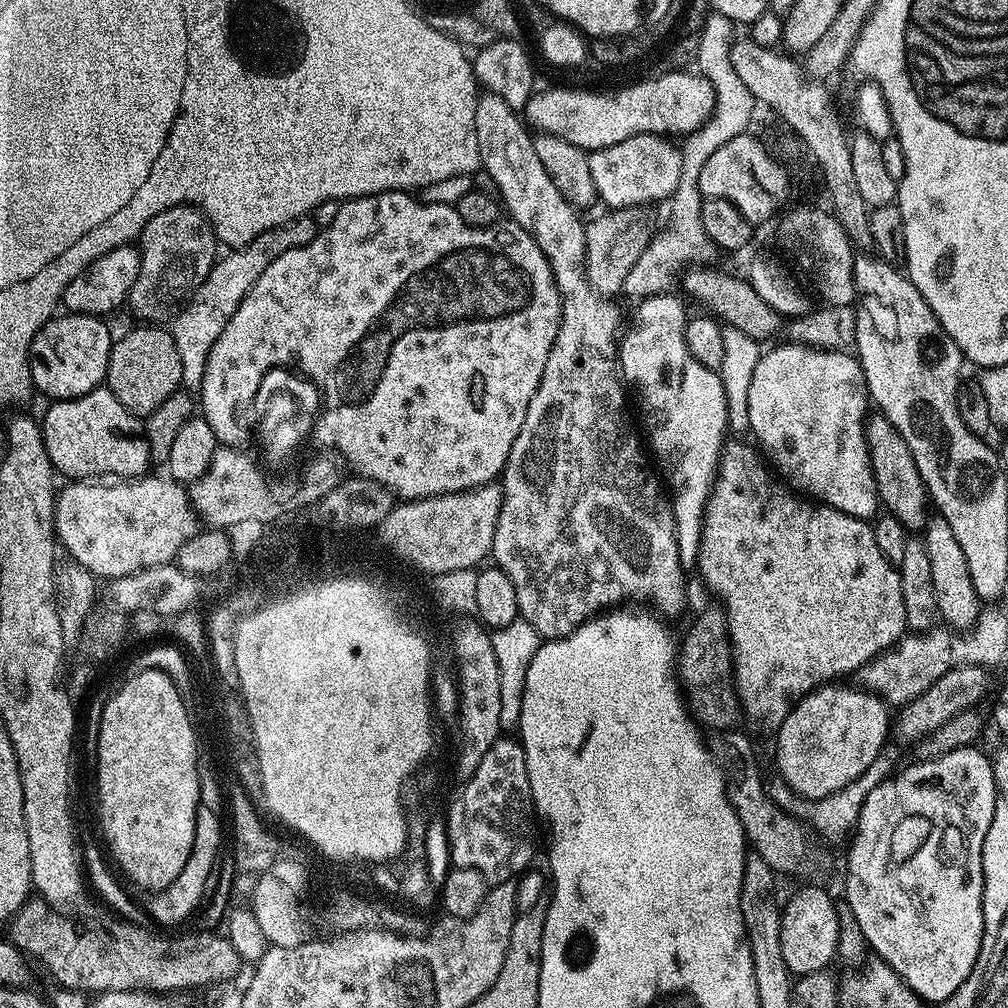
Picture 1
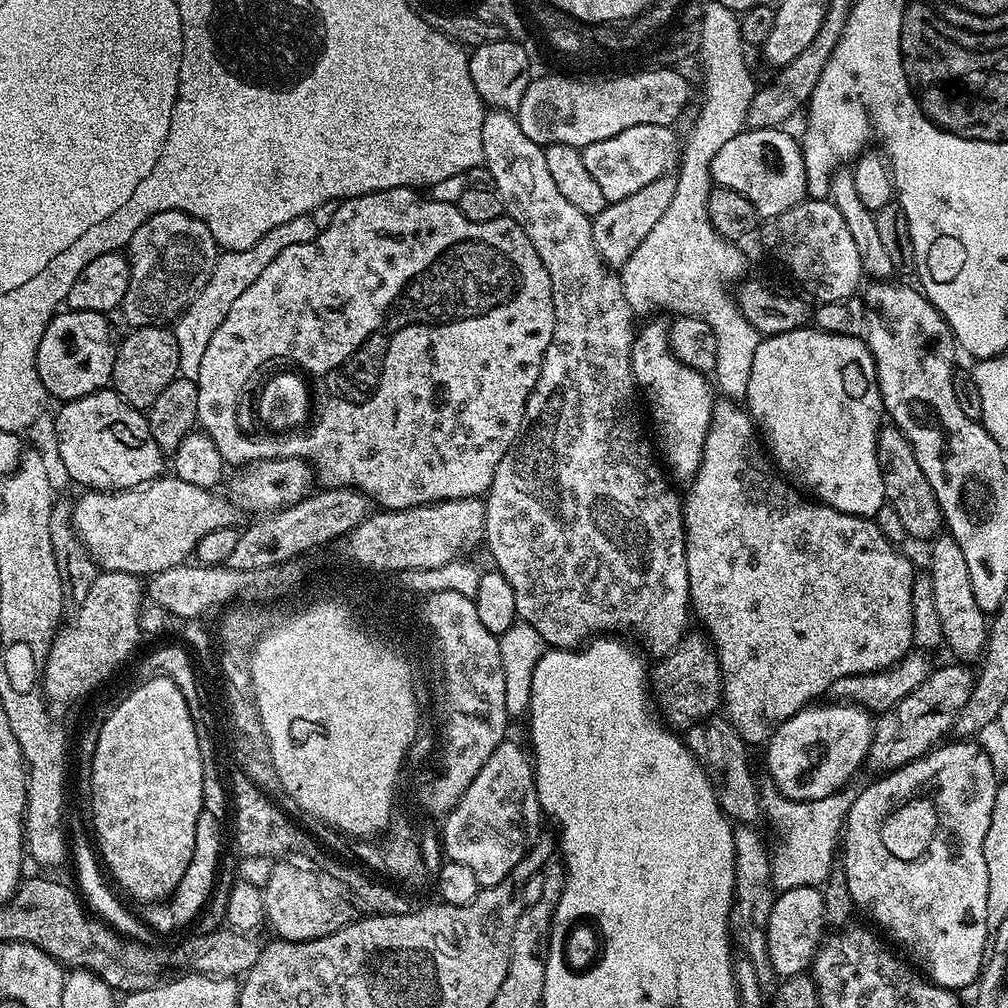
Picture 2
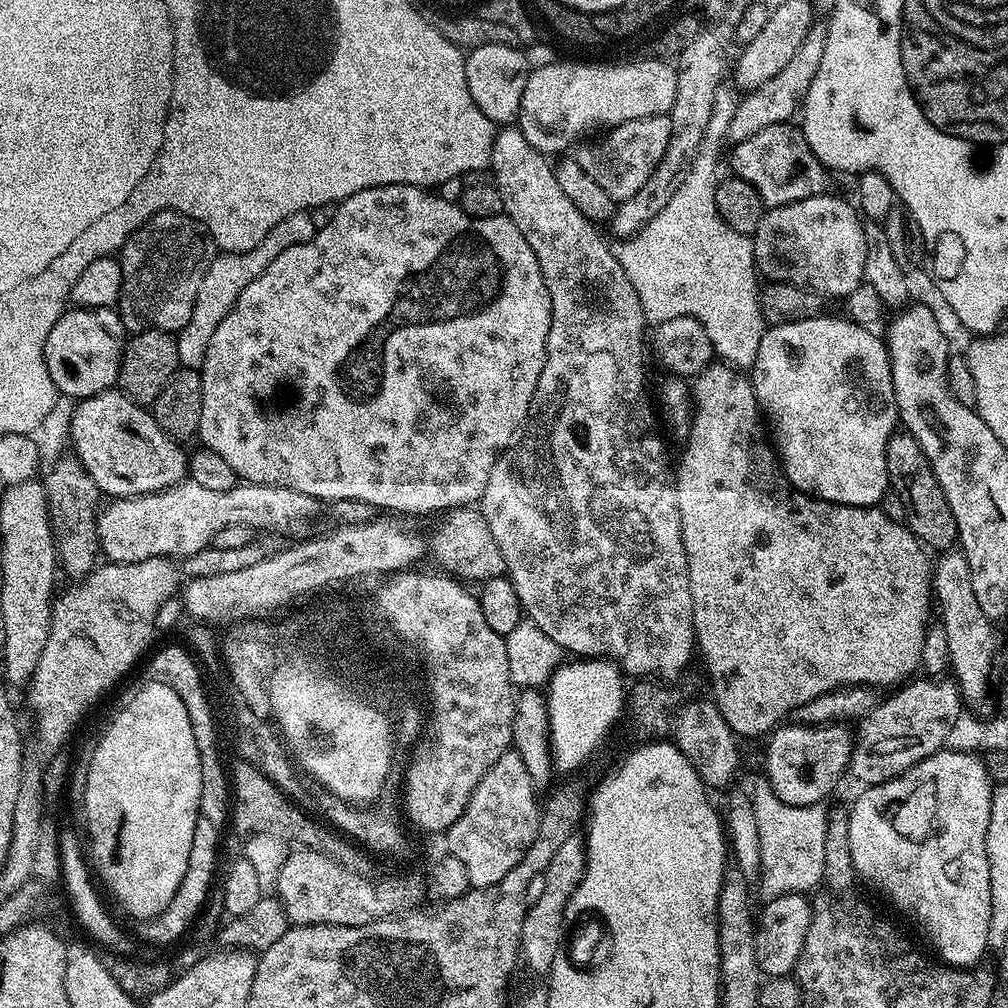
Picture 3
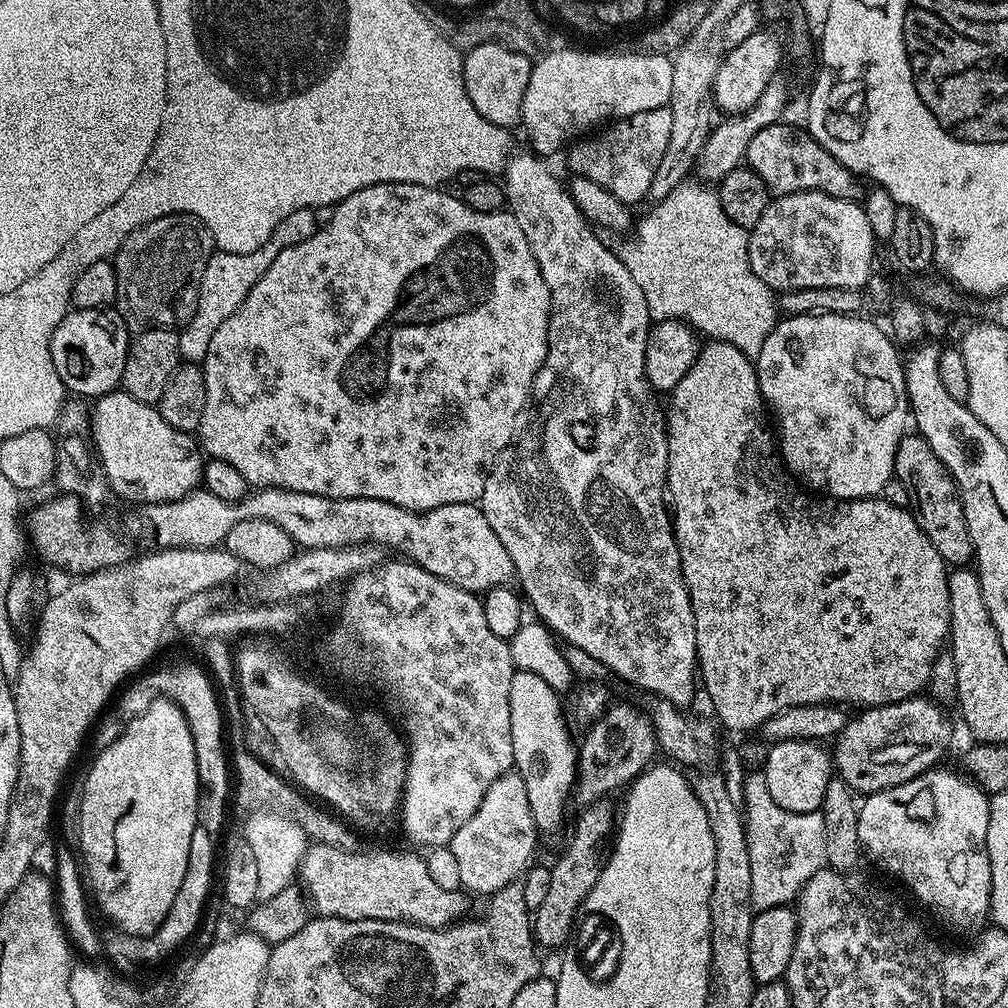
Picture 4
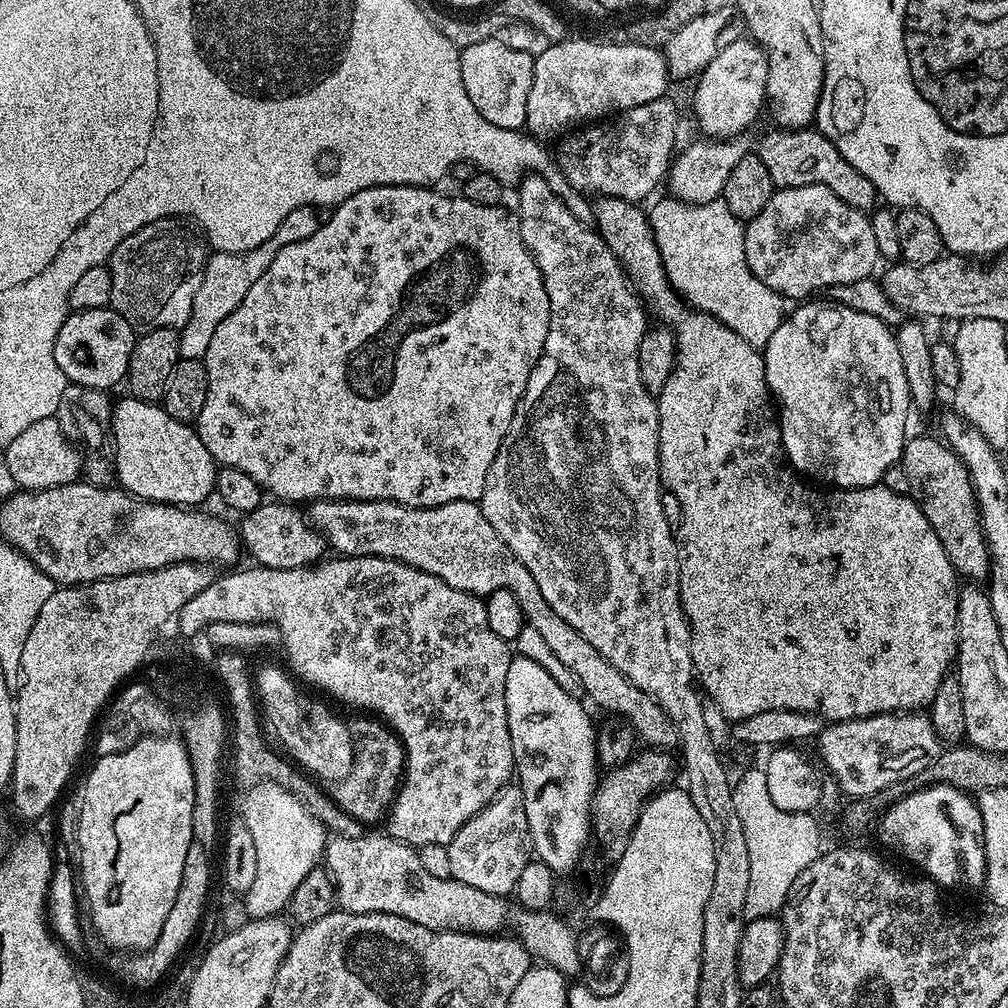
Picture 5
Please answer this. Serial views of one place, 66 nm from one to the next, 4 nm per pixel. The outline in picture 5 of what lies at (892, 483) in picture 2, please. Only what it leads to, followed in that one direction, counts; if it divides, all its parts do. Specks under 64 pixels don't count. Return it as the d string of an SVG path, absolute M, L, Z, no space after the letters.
M933 436L905 439L899 467L909 478L910 495L920 505L922 514L926 514L926 522L934 526L934 534L938 534L938 542L942 542L942 550L946 550L946 558L950 558L957 577L968 582L980 582L985 579L989 562L988 541L984 539L980 525L976 491L964 463L943 439Z

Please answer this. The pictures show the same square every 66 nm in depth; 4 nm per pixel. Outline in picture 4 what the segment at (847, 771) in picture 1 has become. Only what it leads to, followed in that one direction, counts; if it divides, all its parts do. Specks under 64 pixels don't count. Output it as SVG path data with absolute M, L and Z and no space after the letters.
M787 740L771 745L768 761L762 765L770 798L791 812L819 812L826 786L834 779L834 760L829 749L811 740Z

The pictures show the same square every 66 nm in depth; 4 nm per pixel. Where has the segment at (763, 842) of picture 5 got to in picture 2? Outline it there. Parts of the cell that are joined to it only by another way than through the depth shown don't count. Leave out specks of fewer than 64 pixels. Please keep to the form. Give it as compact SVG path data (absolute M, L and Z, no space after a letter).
M770 778L759 785L760 806L763 815L768 816L768 824L776 831L776 845L770 848L772 858L772 887L785 892L794 886L815 888L834 871L832 855L837 855L838 845L842 840L844 822L853 793L841 790L821 800L795 800L786 798Z

